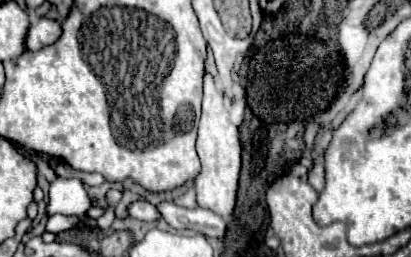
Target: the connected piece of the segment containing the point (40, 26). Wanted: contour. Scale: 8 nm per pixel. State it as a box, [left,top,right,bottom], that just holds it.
[26,19,62,51]

